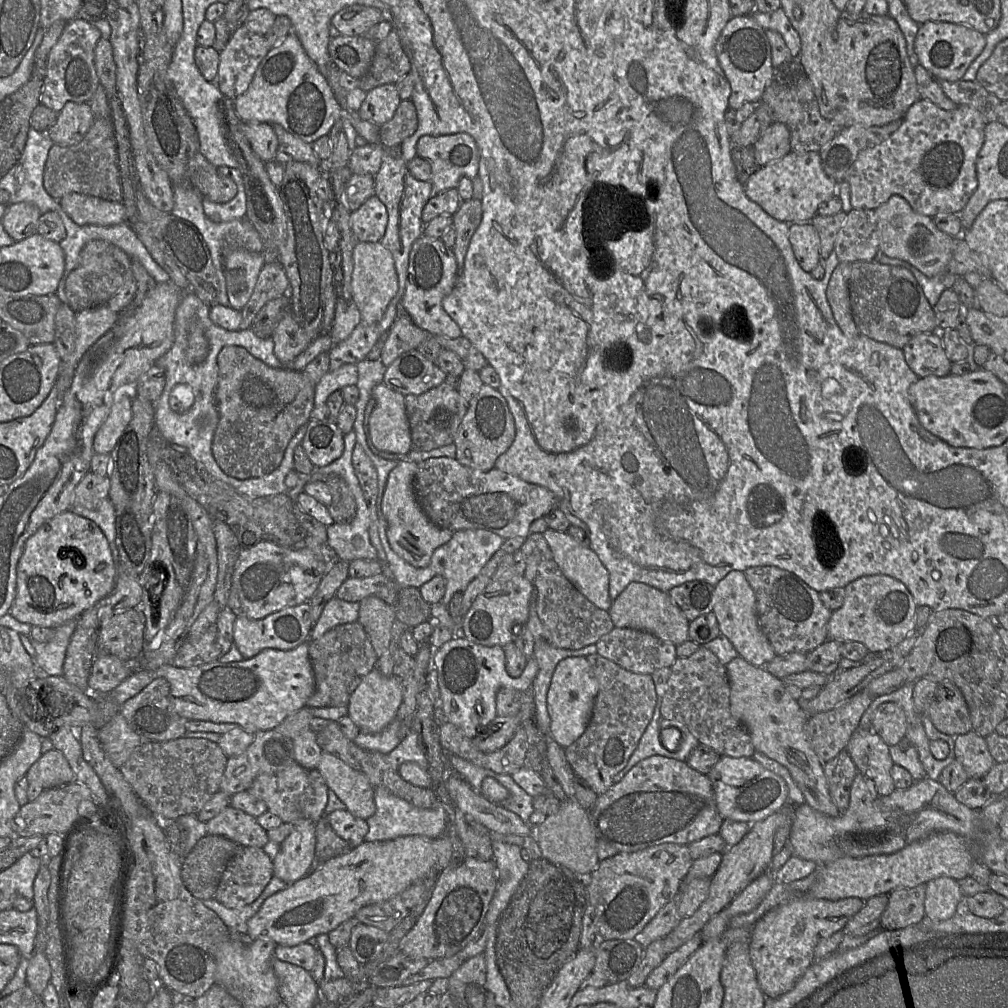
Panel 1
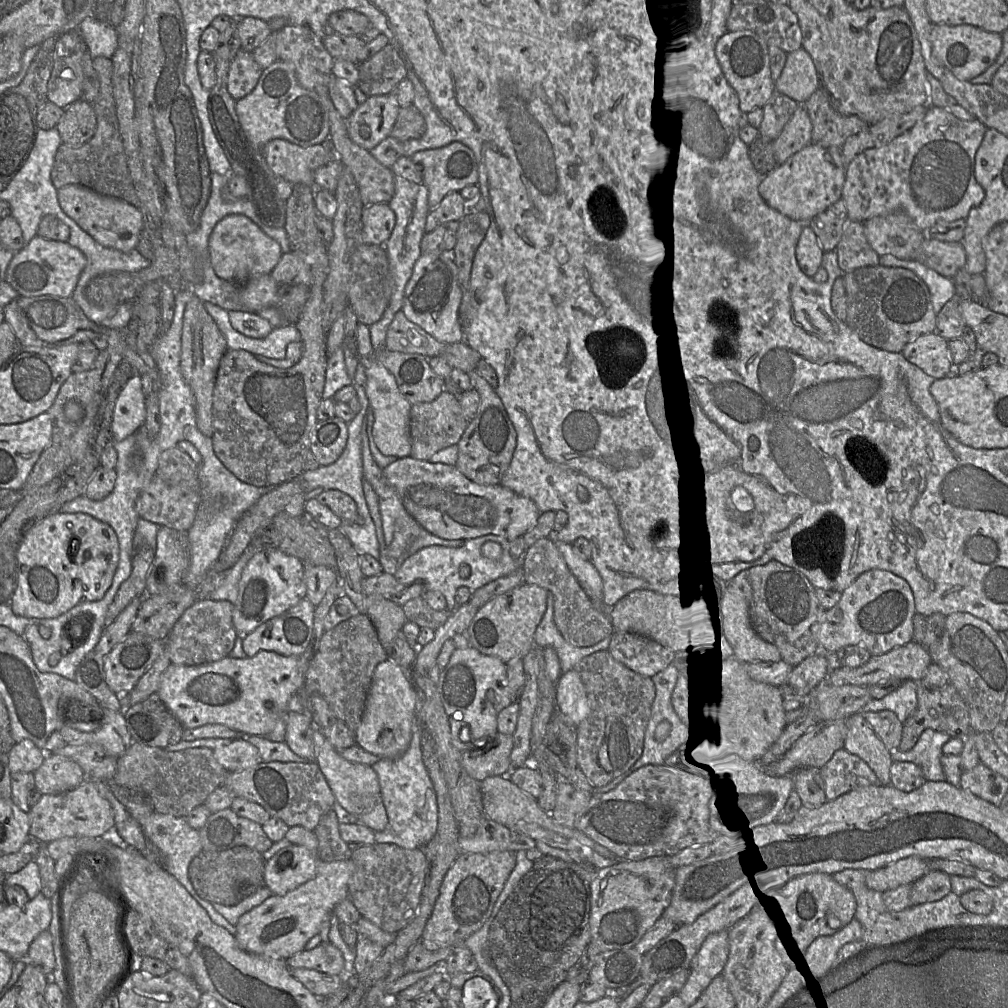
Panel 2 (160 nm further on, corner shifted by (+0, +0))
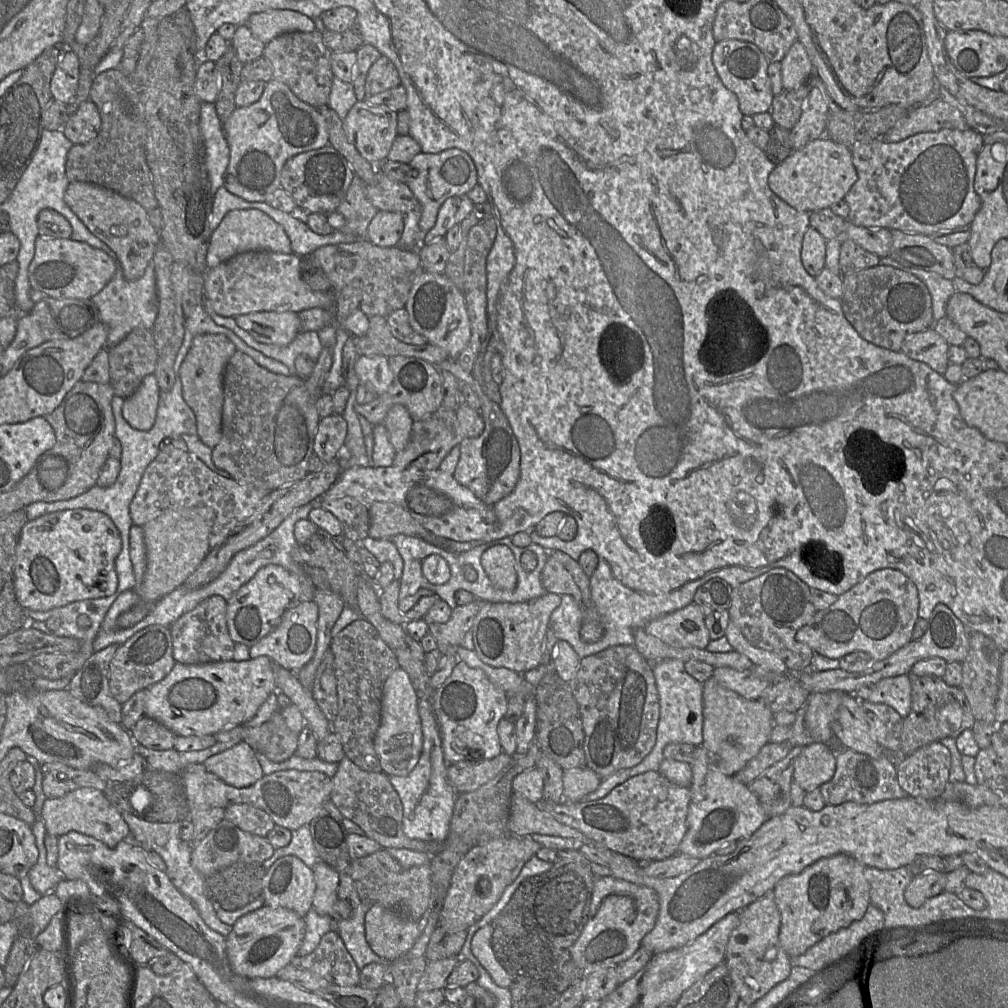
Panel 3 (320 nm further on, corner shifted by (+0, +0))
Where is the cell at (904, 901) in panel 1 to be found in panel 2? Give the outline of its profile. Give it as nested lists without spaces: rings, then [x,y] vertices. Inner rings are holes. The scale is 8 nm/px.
[[[930,870],[911,884],[912,905],[936,901],[951,891],[950,875],[940,870]]]

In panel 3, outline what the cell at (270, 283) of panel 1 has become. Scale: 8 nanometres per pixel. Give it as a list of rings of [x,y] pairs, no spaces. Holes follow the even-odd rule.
[[[366,238],[353,243],[325,245],[310,255],[321,267],[337,293],[353,280],[362,284],[362,299],[359,308],[368,317],[388,317],[392,312],[404,308],[411,287],[425,271],[418,251],[405,251],[399,247],[379,247]]]

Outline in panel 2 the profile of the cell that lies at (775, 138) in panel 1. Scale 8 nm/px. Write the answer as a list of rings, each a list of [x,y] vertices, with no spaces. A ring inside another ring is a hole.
[[[800,104],[786,123],[781,133],[773,140],[773,150],[777,165],[811,143],[812,123]]]

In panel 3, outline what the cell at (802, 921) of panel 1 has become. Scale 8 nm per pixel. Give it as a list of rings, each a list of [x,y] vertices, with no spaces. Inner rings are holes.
[[[846,854],[819,859],[798,874],[782,877],[772,890],[781,915],[779,943],[789,957],[805,953],[828,934],[864,916],[870,904],[869,883],[862,865]]]

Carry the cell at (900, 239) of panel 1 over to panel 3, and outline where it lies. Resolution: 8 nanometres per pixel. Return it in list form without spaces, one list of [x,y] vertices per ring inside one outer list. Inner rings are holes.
[[[845,219],[843,236],[853,240],[859,246],[880,258],[889,256],[892,235],[891,230],[887,228],[857,226]]]

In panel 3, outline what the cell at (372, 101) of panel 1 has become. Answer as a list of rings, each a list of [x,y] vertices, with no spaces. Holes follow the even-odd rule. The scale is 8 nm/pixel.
[[[365,100],[357,101],[343,119],[343,130],[348,141],[360,155],[374,165],[380,165],[387,156],[397,134],[397,112],[385,105],[375,105]]]

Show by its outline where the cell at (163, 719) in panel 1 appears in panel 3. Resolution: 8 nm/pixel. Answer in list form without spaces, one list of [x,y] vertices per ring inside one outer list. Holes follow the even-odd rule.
[[[146,715],[135,724],[130,734],[136,744],[157,751],[173,749],[177,738],[170,729]]]

